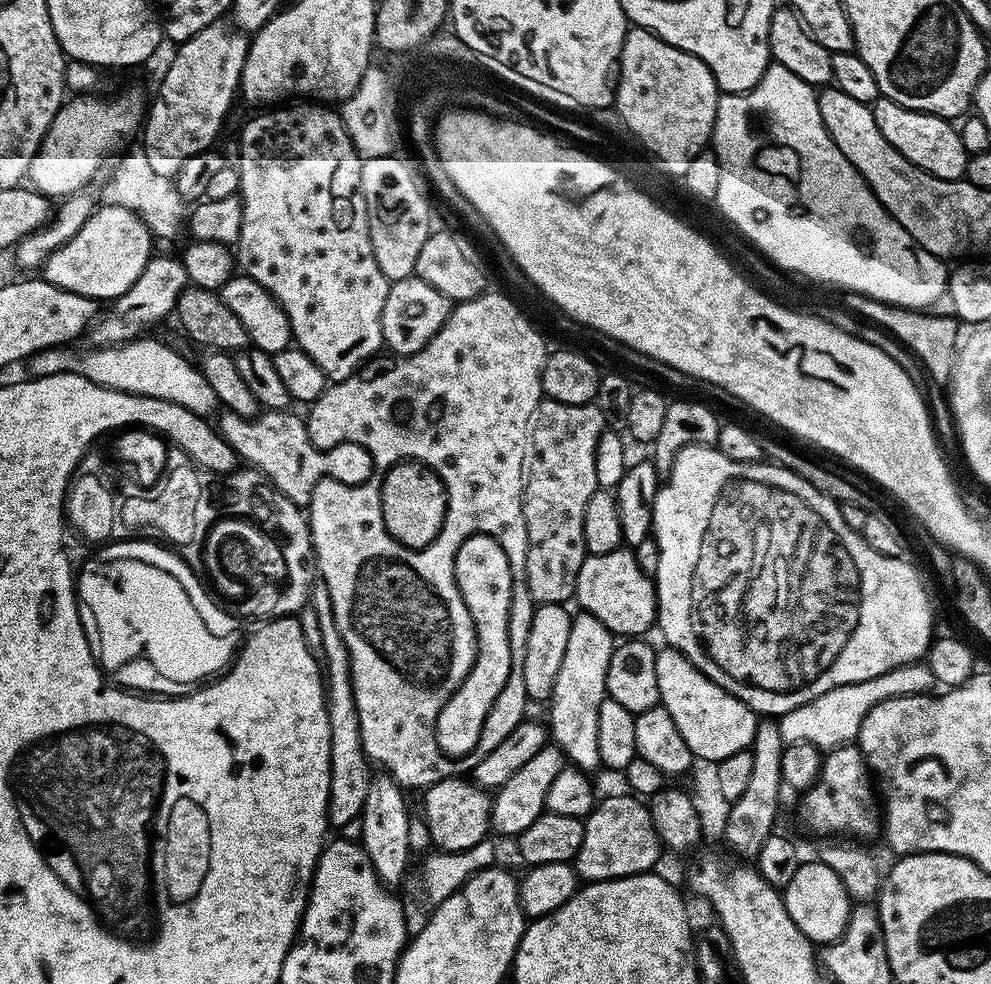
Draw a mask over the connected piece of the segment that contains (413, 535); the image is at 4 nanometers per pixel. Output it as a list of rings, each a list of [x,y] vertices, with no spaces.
[[[392,460],[390,464],[386,464],[382,470],[378,470],[380,474],[370,474],[371,476],[378,476],[378,498],[380,498],[380,508],[386,510],[386,520],[388,526],[392,528],[392,532],[404,540],[406,544],[412,546],[434,546],[436,540],[440,538],[440,534],[436,532],[438,522],[442,518],[442,510],[446,510],[446,500],[442,498],[442,488],[438,484],[438,480],[418,468],[418,466],[396,466],[396,460]]]

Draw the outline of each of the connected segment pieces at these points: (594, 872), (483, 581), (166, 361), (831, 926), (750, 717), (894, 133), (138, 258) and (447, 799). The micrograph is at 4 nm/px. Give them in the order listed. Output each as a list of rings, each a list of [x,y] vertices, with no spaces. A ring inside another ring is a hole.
[[[635,795],[608,796],[599,801],[586,818],[582,846],[574,857],[576,875],[581,881],[613,880],[653,871],[660,860],[660,835],[654,830],[647,803]]]
[[[472,535],[455,556],[455,580],[471,620],[475,622],[476,662],[436,719],[436,741],[440,751],[449,759],[460,759],[477,745],[488,712],[509,677],[513,654],[509,640],[513,574],[504,547],[490,535]]]
[[[137,338],[127,344],[100,346],[96,352],[88,352],[81,360],[76,360],[72,350],[49,350],[37,352],[31,357],[31,375],[53,376],[59,372],[78,372],[103,388],[115,388],[117,392],[130,392],[134,396],[153,396],[159,400],[169,400],[199,416],[207,417],[218,401],[210,383],[203,376],[201,369],[191,364],[184,356],[179,356],[172,348],[167,348],[160,340]]]
[[[819,862],[801,863],[798,874],[794,874],[790,886],[782,889],[782,895],[790,918],[796,923],[798,930],[802,930],[806,939],[823,946],[837,940],[846,930],[848,916],[852,913],[853,905],[838,874],[834,874],[830,866]]]
[[[671,646],[661,647],[656,654],[658,666],[658,694],[660,704],[674,718],[674,726],[678,726],[678,734],[686,738],[686,746],[690,746],[693,757],[697,761],[712,760],[718,762],[722,758],[730,758],[730,754],[738,754],[751,749],[752,739],[756,733],[758,723],[757,713],[746,707],[734,694],[730,694],[722,686],[718,686],[706,674],[702,674],[677,648]]]
[[[881,96],[875,104],[871,105],[874,114],[874,122],[878,122],[878,130],[882,130],[882,138],[898,150],[914,166],[934,174],[938,178],[947,180],[959,180],[964,175],[968,165],[968,151],[962,146],[957,125],[935,116],[929,112],[910,110],[890,98]]]
[[[100,206],[69,241],[48,255],[42,265],[42,276],[43,279],[49,280],[62,290],[88,296],[97,302],[103,302],[103,300],[111,302],[122,294],[126,294],[126,290],[130,290],[130,286],[138,282],[138,274],[142,274],[146,262],[154,255],[152,244],[154,244],[154,237],[143,215],[130,209],[123,209],[122,206]]]
[[[449,778],[423,789],[424,824],[428,827],[428,836],[437,844],[441,853],[465,852],[470,846],[478,846],[489,835],[492,828],[492,796],[485,789],[479,788],[468,778]]]

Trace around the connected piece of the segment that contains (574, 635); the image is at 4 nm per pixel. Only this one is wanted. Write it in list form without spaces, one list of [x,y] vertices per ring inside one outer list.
[[[577,611],[572,617],[566,655],[562,657],[558,678],[554,678],[550,707],[546,712],[551,739],[564,753],[567,763],[589,774],[601,767],[598,754],[598,710],[606,698],[606,670],[610,666],[613,647],[614,634],[611,630],[602,626],[594,614]]]

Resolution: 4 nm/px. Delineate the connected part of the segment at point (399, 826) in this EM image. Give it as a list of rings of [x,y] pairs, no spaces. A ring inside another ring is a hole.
[[[379,775],[371,777],[364,811],[358,819],[358,827],[360,826],[358,840],[381,880],[389,886],[396,886],[408,868],[408,855],[412,852],[411,846],[408,845],[412,840],[412,824],[408,821],[408,804],[404,801],[405,789],[391,776]]]

